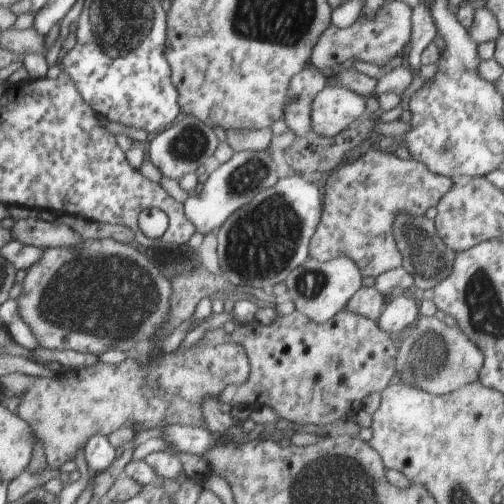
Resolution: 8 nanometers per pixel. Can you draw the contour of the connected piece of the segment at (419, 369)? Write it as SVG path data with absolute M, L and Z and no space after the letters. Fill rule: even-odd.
M420 315L413 328L403 332L403 342L396 356L396 373L406 373L413 384L433 395L444 395L478 381L484 354L464 336L456 325L448 326L440 318Z

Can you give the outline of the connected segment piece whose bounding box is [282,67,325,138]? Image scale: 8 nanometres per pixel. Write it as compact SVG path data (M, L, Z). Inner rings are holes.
M306 67L302 72L292 76L282 120L297 136L304 138L312 129L310 124L312 102L324 87L325 76L322 72L316 72L314 67Z

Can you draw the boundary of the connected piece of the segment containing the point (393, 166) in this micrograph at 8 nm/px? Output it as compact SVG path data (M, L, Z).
M379 148L368 151L356 160L334 169L326 178L325 208L321 221L309 244L309 255L314 260L328 262L328 259L341 255L351 258L360 270L361 275L377 277L380 274L398 268L403 264L402 254L398 252L396 239L392 236L392 226L397 220L422 218L426 210L436 207L440 199L451 188L455 180L448 175L433 173L417 159L400 160L391 150L381 151Z

